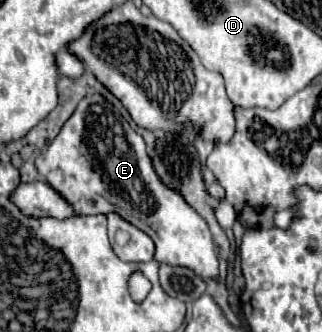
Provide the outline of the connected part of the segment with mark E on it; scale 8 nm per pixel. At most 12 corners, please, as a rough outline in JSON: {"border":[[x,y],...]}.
{"border":[[103,95],[35,165],[77,215],[115,211],[159,263],[219,277],[205,219]]}

